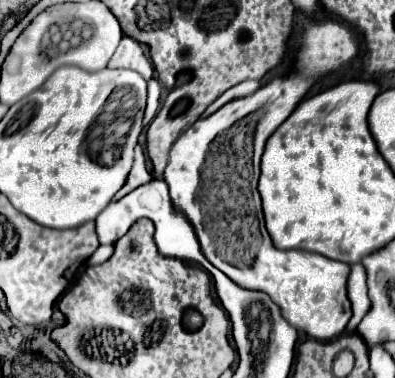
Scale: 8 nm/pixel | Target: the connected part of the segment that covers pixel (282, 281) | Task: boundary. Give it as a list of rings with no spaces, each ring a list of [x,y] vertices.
[[[321,20],[321,22],[305,24],[297,40],[295,70],[289,75],[273,78],[271,82],[261,86],[257,92],[245,98],[227,102],[225,106],[221,106],[217,112],[213,112],[207,118],[199,118],[191,128],[187,128],[175,140],[175,144],[169,150],[167,166],[163,170],[163,180],[169,188],[173,208],[181,210],[185,218],[193,224],[195,236],[201,244],[201,252],[207,256],[207,260],[241,288],[267,292],[273,298],[273,302],[281,306],[283,318],[289,324],[293,324],[297,330],[309,334],[315,340],[337,338],[345,330],[351,318],[351,302],[347,298],[349,266],[329,260],[321,254],[313,254],[305,250],[279,250],[273,246],[265,230],[261,196],[257,190],[259,160],[261,160],[267,138],[293,114],[293,110],[301,104],[301,100],[305,98],[305,94],[311,90],[313,84],[327,74],[346,69],[357,54],[359,54],[359,42],[347,26],[335,20]]]

